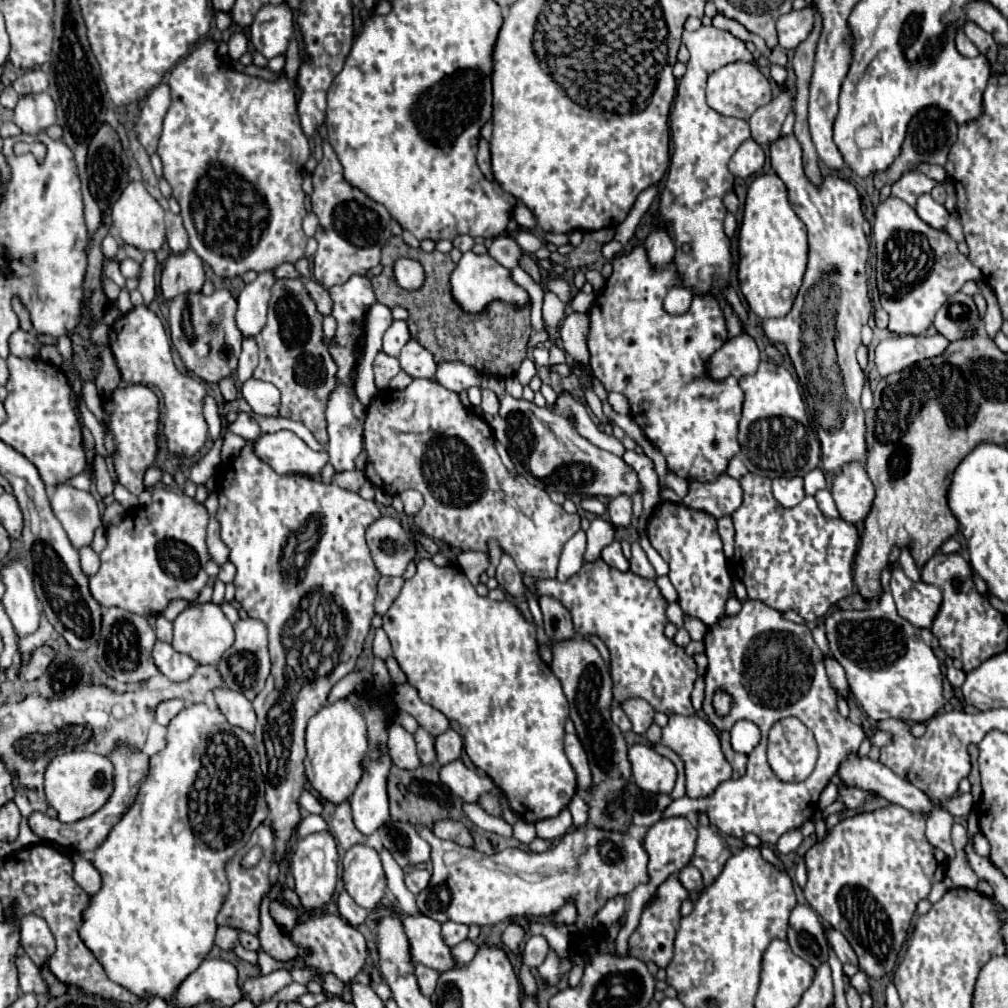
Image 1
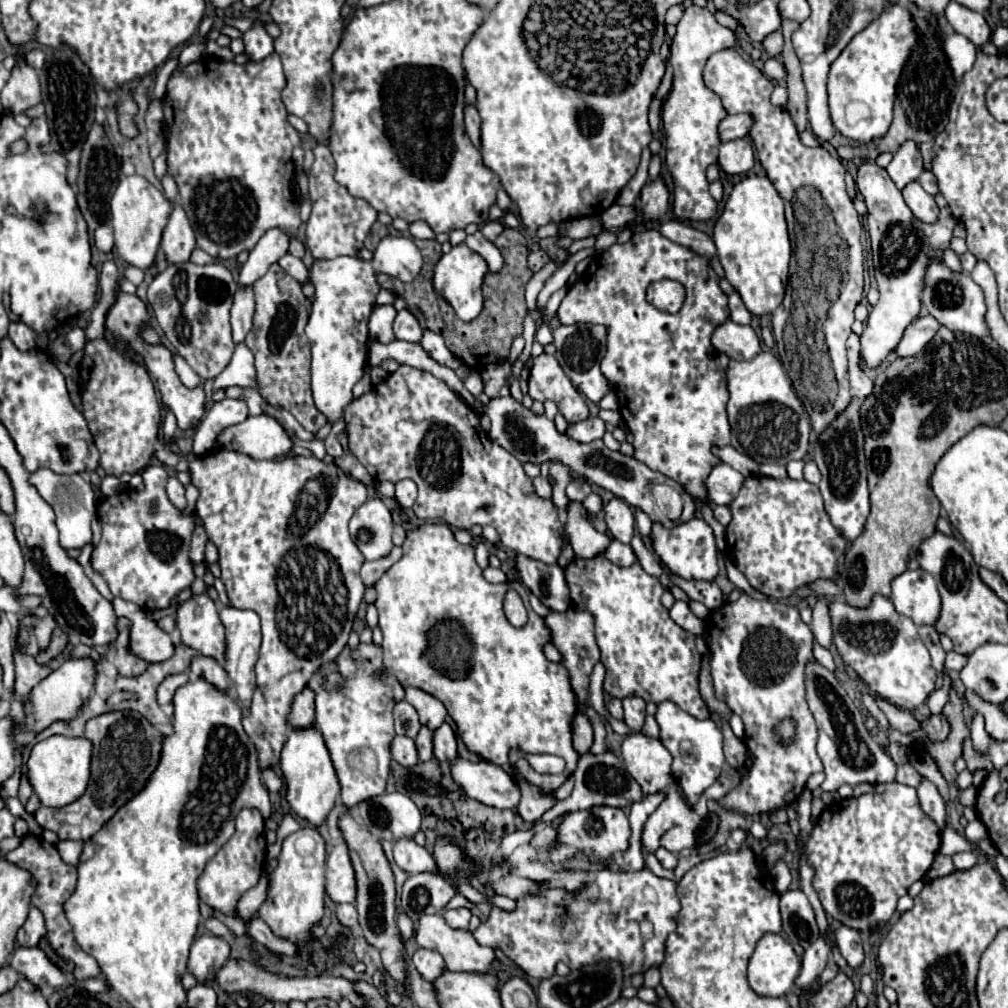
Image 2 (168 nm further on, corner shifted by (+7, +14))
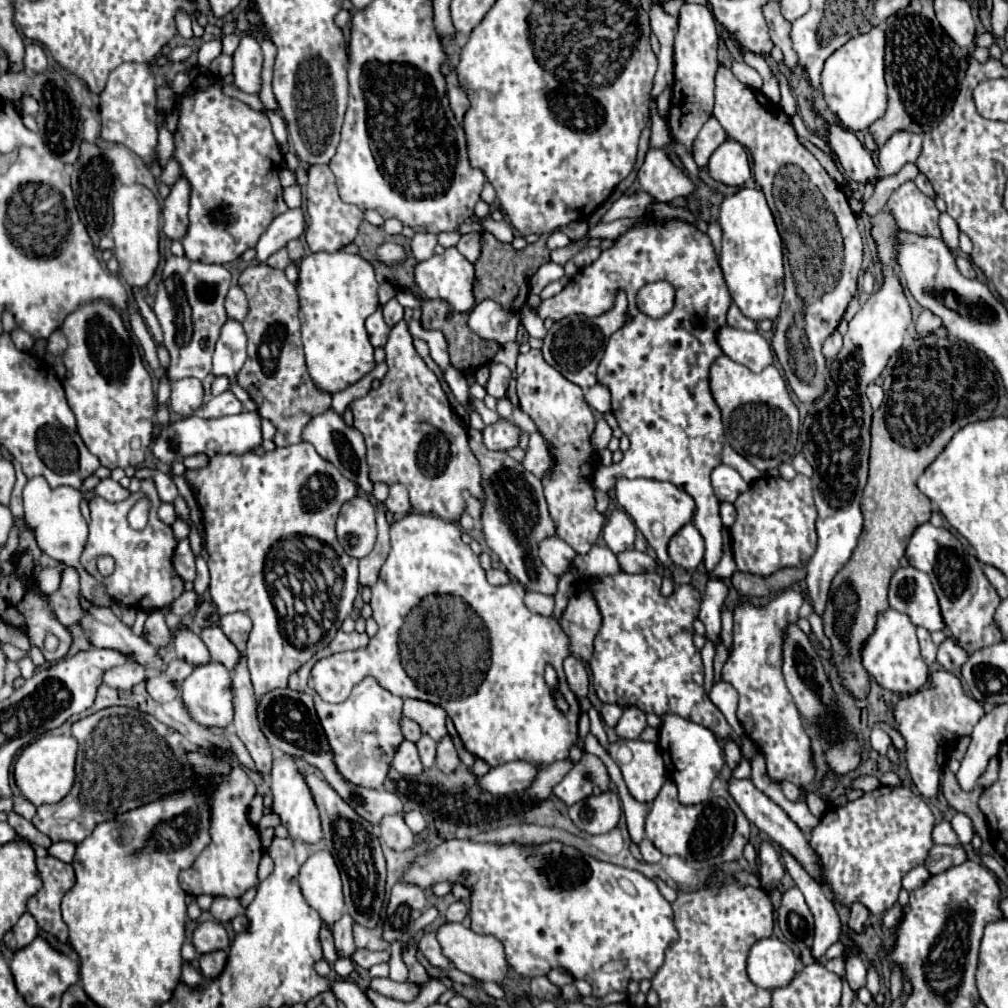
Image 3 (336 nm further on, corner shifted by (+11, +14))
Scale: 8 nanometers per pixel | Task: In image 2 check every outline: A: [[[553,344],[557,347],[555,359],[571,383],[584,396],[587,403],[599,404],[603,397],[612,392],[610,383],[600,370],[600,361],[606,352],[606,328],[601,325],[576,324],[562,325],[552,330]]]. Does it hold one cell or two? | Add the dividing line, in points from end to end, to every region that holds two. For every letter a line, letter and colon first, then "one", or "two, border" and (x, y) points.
A: one

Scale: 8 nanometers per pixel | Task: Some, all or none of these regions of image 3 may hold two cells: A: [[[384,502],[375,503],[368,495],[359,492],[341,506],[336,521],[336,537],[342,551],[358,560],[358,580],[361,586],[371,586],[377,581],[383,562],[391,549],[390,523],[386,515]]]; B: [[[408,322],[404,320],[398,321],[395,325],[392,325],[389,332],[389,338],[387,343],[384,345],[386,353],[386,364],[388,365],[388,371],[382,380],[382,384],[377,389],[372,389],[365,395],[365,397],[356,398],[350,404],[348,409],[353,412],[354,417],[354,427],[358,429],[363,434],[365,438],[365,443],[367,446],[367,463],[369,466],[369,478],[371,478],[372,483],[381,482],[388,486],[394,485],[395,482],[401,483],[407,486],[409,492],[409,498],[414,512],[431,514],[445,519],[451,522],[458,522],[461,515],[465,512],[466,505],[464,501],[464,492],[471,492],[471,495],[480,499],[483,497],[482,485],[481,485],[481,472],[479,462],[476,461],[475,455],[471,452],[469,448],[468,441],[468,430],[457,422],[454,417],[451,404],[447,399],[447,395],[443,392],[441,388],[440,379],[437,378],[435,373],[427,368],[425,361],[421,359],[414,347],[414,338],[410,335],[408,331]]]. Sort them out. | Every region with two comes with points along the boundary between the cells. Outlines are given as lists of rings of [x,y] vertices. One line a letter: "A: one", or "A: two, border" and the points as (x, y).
A: two, border (375, 503), (376, 534), (374, 544), (369, 552), (358, 560)
B: one

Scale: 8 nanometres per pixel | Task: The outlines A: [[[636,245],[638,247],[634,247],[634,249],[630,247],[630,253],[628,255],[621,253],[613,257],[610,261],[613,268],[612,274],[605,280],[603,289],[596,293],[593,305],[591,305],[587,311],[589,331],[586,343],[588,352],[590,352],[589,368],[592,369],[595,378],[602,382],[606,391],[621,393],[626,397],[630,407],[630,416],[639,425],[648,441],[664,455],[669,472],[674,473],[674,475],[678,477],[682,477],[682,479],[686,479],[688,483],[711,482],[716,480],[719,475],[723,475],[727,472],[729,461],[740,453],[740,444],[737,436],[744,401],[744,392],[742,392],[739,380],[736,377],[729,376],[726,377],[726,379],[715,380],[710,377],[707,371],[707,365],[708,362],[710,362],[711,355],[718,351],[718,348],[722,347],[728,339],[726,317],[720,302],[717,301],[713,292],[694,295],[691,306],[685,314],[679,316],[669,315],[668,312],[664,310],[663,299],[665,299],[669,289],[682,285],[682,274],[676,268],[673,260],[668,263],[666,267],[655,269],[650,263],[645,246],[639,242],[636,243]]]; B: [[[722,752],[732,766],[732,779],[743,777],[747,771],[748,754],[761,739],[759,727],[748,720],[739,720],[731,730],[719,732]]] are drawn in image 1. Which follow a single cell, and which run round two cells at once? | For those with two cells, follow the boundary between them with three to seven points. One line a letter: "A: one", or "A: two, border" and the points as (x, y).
A: one
B: two, border (729, 730), (731, 746), (737, 752), (743, 752), (746, 755)

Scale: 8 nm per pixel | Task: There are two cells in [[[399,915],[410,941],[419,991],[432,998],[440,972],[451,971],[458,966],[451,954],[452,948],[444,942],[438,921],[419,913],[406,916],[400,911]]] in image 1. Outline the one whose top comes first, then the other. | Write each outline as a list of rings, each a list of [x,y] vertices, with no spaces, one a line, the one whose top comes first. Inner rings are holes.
[[[400,911],[399,915],[410,941],[412,964],[422,964],[439,972],[457,968],[452,948],[444,942],[438,921],[419,913],[406,916]]]
[[[415,964],[415,975],[418,981],[419,991],[425,997],[432,998],[434,991],[436,991],[440,972],[422,964]]]

